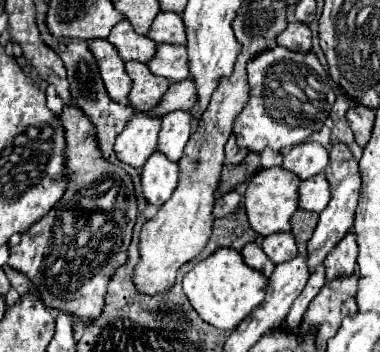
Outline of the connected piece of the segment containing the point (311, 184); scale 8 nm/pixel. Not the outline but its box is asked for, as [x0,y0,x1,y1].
[300,174,330,212]

